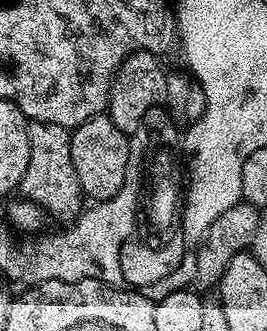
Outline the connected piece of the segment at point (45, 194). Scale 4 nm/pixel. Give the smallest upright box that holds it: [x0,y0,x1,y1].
[19,120,86,217]

